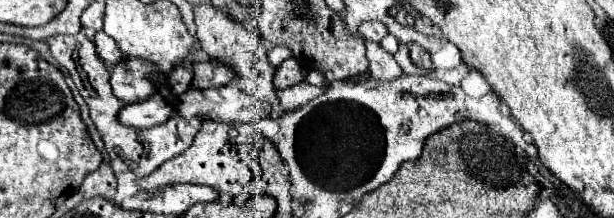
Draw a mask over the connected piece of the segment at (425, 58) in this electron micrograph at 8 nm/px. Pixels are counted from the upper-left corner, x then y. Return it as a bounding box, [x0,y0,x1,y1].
[408,43,434,73]

